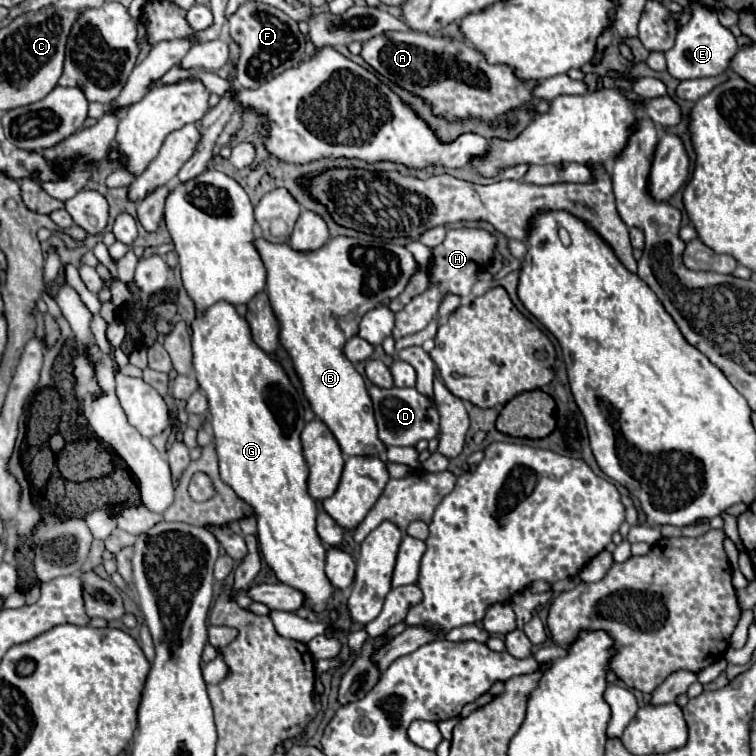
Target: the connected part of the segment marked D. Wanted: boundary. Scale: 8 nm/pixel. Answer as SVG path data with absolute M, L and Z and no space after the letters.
M370 386L368 390L374 402L374 416L378 424L378 436L386 446L416 446L418 440L432 440L438 434L438 410L434 402L422 396L416 388L378 388Z

